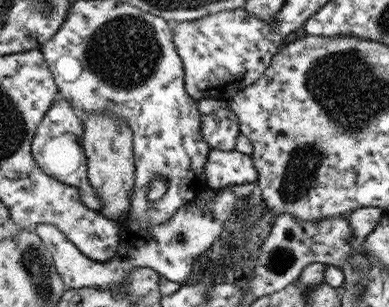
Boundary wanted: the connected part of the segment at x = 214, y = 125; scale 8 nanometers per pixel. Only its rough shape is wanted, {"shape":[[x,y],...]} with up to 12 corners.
{"shape":[[228,107],[202,115],[211,148],[232,151],[239,116]]}

